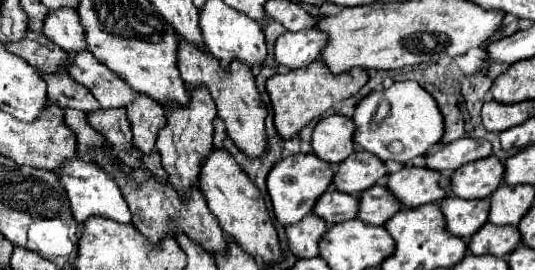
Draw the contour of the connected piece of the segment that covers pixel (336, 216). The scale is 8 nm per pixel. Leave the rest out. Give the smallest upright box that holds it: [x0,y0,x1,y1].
[313,190,359,224]

